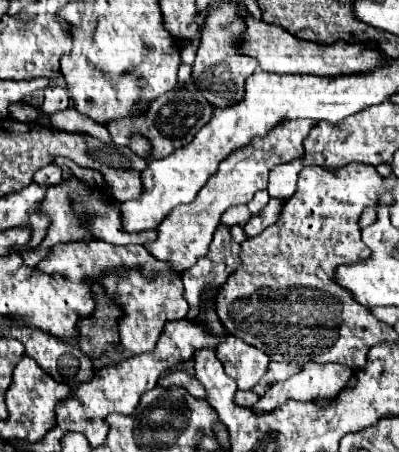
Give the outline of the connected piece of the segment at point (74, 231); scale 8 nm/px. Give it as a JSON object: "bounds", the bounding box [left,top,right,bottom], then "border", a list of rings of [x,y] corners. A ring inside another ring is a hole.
{"bounds":[21,176,93,266],"border":[[[75,176],[61,182],[61,184],[57,184],[57,186],[49,186],[47,198],[41,204],[41,210],[51,218],[51,226],[49,226],[49,232],[47,232],[45,240],[41,242],[41,246],[37,250],[21,252],[25,264],[37,266],[37,262],[41,258],[45,258],[45,254],[59,242],[73,242],[73,240],[81,240],[81,238],[91,240],[93,238],[87,230],[87,224],[83,220],[79,220],[75,216],[75,212],[71,210],[69,192],[89,194],[91,188],[87,188]]]}

